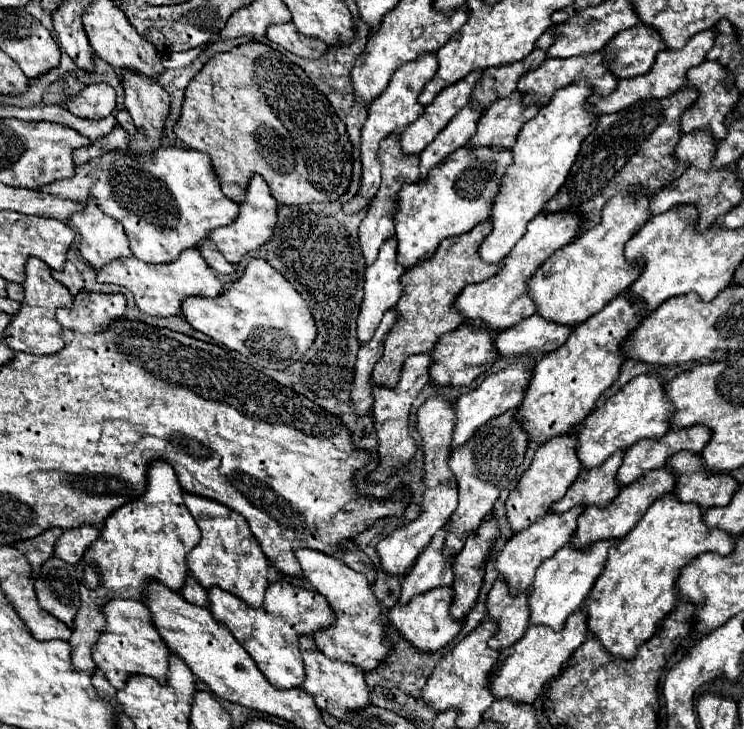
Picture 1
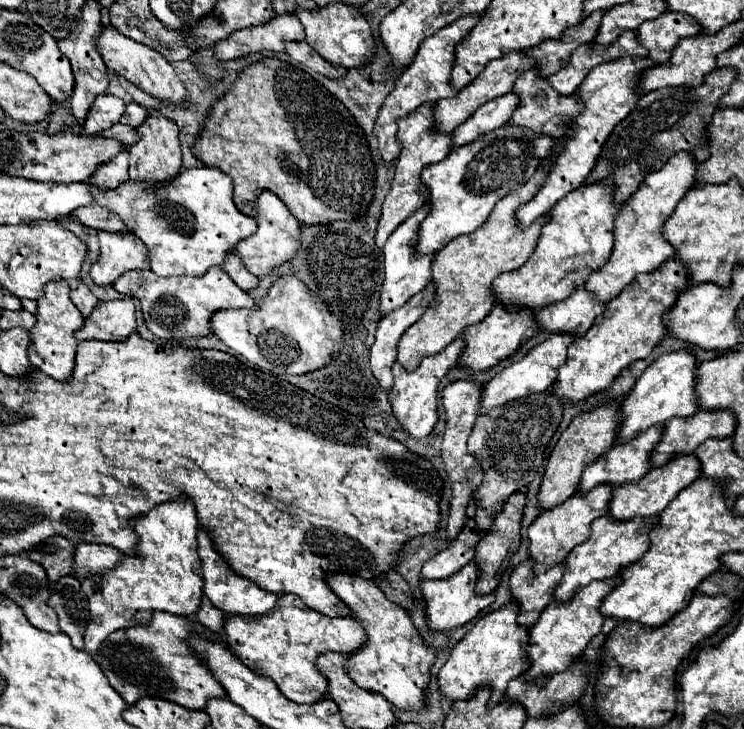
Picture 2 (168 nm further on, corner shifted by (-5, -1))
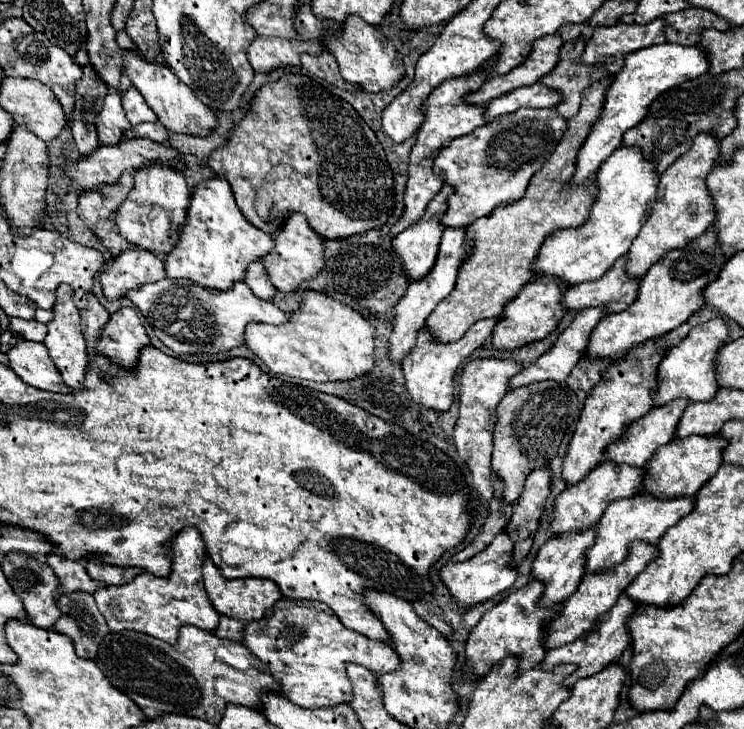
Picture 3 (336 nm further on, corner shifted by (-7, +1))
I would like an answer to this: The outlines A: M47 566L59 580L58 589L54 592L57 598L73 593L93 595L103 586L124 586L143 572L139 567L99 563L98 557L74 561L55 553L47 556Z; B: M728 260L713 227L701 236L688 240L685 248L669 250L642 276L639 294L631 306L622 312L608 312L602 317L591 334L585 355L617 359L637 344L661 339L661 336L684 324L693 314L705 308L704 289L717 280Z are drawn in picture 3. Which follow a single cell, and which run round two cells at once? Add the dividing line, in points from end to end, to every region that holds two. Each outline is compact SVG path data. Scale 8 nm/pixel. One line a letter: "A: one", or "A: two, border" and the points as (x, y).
A: two, border (87, 559), (85, 570), (93, 579), (98, 580), (104, 585)
B: one

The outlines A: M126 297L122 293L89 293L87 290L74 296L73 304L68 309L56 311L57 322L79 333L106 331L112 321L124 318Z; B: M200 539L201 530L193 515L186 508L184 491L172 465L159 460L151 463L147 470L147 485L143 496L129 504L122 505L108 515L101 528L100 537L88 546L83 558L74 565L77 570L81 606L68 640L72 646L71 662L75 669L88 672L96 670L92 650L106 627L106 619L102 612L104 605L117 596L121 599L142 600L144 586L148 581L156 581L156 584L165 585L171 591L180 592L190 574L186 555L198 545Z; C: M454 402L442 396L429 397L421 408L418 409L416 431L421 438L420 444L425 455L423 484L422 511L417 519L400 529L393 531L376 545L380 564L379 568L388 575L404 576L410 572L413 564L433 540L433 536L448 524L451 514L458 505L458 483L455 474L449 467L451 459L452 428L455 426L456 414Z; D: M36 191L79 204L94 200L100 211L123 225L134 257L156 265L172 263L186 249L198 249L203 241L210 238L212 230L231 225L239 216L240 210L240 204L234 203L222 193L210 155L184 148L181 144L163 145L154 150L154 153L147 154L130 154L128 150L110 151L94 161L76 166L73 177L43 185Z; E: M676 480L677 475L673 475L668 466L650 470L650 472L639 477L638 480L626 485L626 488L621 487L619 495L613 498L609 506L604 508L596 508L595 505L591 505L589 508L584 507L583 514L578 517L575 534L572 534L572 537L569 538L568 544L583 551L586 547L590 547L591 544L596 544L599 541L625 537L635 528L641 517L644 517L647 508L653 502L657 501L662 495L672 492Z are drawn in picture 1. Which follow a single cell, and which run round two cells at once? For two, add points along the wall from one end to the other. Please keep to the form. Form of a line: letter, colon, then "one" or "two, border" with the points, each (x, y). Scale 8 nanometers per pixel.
A: one
B: one
C: one
D: one
E: one

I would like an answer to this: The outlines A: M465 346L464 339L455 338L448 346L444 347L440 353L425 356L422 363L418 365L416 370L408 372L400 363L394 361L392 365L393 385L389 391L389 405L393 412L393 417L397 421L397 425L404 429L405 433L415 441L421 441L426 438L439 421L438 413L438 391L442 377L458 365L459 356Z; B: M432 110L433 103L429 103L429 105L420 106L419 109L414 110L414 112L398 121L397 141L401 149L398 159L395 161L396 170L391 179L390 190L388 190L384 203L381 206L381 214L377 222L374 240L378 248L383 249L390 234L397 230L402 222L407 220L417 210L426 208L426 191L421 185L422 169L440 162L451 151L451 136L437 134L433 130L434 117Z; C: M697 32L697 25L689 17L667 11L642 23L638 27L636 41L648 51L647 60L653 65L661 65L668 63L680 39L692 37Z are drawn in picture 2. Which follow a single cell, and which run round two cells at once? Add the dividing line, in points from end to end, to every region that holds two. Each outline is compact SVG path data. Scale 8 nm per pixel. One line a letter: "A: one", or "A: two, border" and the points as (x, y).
A: one
B: one
C: one

